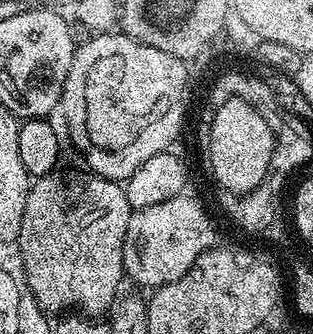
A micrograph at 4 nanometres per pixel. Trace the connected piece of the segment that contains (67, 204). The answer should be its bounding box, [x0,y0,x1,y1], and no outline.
[19,172,132,316]

